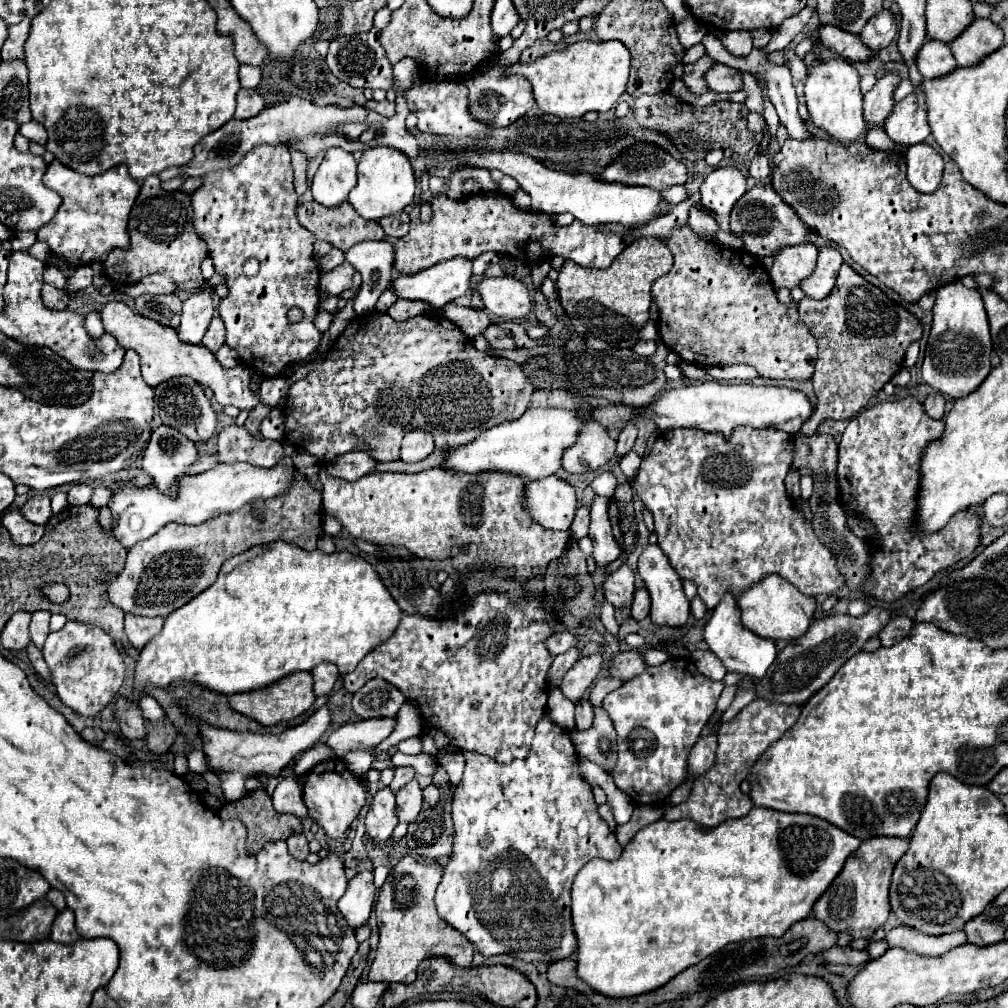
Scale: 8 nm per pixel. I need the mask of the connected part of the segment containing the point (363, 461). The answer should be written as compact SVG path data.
M354 450L348 452L344 456L338 456L336 462L328 464L328 474L342 478L342 480L358 480L364 474L370 474L372 470L376 470L376 460L370 456L368 450Z

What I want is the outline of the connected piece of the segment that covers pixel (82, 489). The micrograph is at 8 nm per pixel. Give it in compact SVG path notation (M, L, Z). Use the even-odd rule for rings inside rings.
M74 484L74 486L68 490L68 504L70 504L70 506L88 504L90 498L92 498L92 492L94 492L94 488L90 488L88 484Z

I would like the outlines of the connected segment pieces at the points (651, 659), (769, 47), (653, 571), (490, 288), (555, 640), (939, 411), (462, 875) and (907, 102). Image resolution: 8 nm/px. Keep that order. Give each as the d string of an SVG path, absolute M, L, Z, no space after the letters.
M646 650L646 652L642 652L642 656L644 656L644 660L648 660L648 666L658 666L672 658L668 652L660 652L660 650Z
M806 6L802 12L798 12L796 16L790 16L786 18L778 28L776 32L772 32L772 40L766 44L766 52L772 52L772 50L784 50L800 32L802 28L808 24L808 20L812 18L814 14L814 6Z
M648 544L644 548L644 552L640 554L640 560L638 560L638 574L642 576L642 580L650 592L650 598L652 598L652 610L650 610L652 622L658 626L672 626L672 628L684 626L690 618L690 600L686 598L686 594L682 590L680 576L676 576L674 568L668 564L668 560L664 560L664 552L658 546Z
M512 276L484 278L480 284L474 286L474 290L480 294L484 308L504 320L522 318L532 308L530 290Z
M568 630L556 632L556 634L552 634L552 636L548 638L548 650L552 652L552 656L558 656L558 654L566 652L566 650L568 650L570 646L574 646L574 644L578 644L578 638L572 636Z
M938 392L928 394L926 400L922 402L924 412L926 412L930 418L938 418L938 420L944 416L944 404L946 404L946 400L944 400L944 396L938 394Z
M544 714L544 720L536 726L536 736L532 740L532 752L524 760L516 760L512 764L498 764L496 760L478 754L478 752L462 752L466 758L466 770L472 772L470 776L462 776L462 790L454 794L452 802L452 818L454 818L455 837L453 841L453 850L446 868L442 882L436 892L436 906L438 914L454 926L458 932L462 932L484 956L494 956L494 954L510 954L514 958L520 958L524 962L556 962L562 958L568 958L576 952L576 936L572 936L572 914L570 914L570 888L574 882L574 876L580 872L580 868L594 860L594 858L604 858L604 860L616 860L622 854L622 846L618 844L614 832L608 828L608 824L600 818L598 806L594 802L590 784L582 778L580 774L580 762L574 750L574 744L570 740L570 734L560 728L558 724L552 722L548 714Z
M908 96L896 102L888 120L884 122L884 130L888 138L900 146L924 142L926 136L930 134L924 96Z

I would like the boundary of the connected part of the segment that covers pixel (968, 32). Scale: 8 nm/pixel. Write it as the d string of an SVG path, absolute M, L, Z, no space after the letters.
M974 20L954 42L950 42L950 50L954 52L960 66L978 64L984 56L990 56L1004 44L1004 34L1000 26L984 20Z

